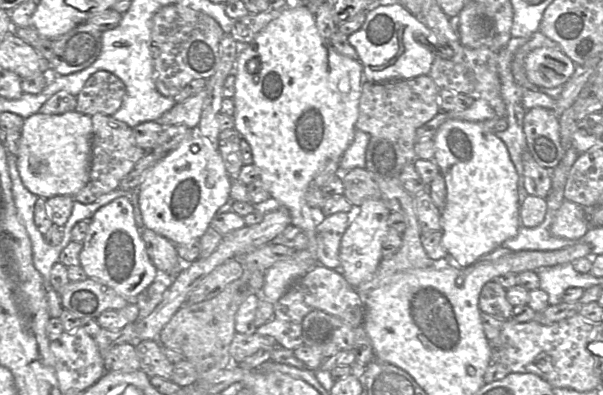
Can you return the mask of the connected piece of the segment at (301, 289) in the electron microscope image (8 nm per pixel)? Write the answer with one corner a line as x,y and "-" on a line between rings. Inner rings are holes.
317,264
288,288
274,304
273,317
262,326
256,328
255,332
260,335
273,336
278,345
294,350
303,344
302,321
313,310
322,310
335,315
355,328
362,325
364,321
364,298
346,281
341,271

